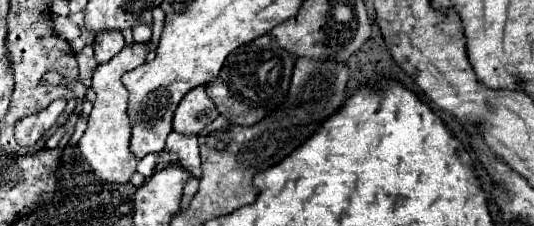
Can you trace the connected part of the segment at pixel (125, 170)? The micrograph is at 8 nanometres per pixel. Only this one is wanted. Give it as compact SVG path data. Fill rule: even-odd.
M133 43L133 47L125 45L123 51L119 51L119 55L115 55L109 63L97 65L93 73L93 91L97 93L97 99L93 103L87 131L81 137L77 149L83 155L83 159L91 165L91 169L105 181L129 183L131 175L137 171L137 159L129 151L129 137L131 137L131 125L127 115L129 91L123 87L121 77L123 73L143 65L147 59L147 53L153 49L155 49L153 43Z

